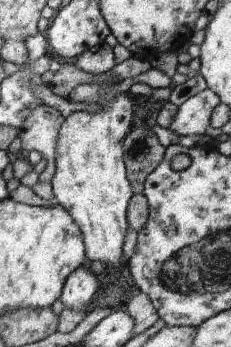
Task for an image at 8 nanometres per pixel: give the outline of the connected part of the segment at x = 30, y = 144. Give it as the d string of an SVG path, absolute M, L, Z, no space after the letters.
M46 104L36 106L20 126L19 134L24 150L38 151L46 158L47 165L39 174L38 181L50 183L56 169L56 147L60 126L64 117Z

